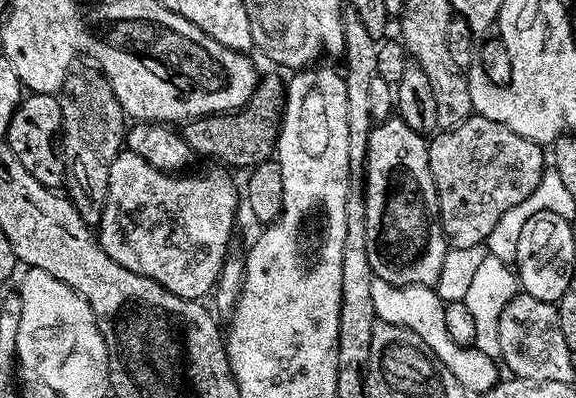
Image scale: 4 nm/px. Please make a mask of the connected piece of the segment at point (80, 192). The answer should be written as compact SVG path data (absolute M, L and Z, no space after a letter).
M89 68L67 73L57 99L62 117L60 148L65 163L66 195L86 225L96 227L106 205L108 175L116 155L123 150L127 126L112 87L97 68Z

